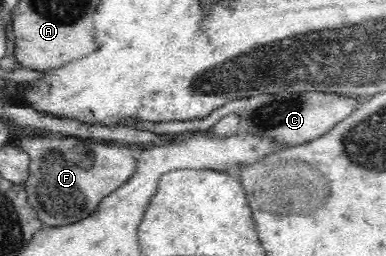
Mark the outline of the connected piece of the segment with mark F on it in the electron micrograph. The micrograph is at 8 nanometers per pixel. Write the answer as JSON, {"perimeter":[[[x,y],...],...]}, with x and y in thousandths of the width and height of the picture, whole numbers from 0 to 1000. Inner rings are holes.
{"perimeter":[[[140,523],[122,535],[65,535],[54,582],[78,613],[78,684],[62,715],[73,789],[96,828],[114,887],[171,883],[220,855],[256,789],[345,691],[352,668],[352,594],[345,570],[264,559],[228,539]]]}

